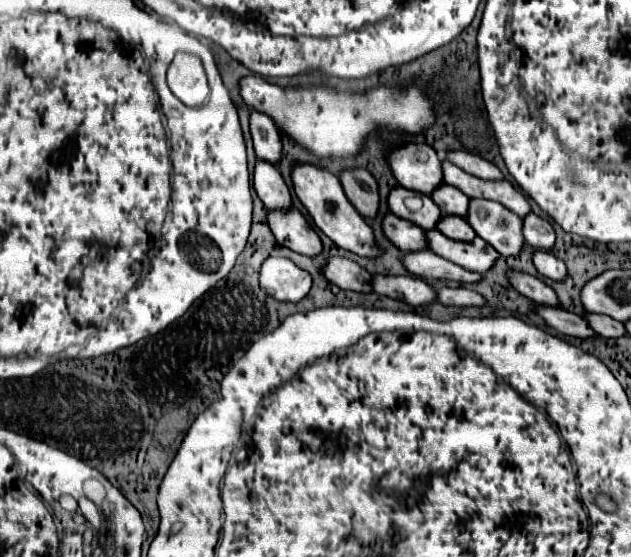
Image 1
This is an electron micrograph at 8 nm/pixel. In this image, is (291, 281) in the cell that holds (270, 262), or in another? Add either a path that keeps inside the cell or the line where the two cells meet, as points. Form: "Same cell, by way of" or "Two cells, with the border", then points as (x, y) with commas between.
Same cell, by way of (277, 276)

